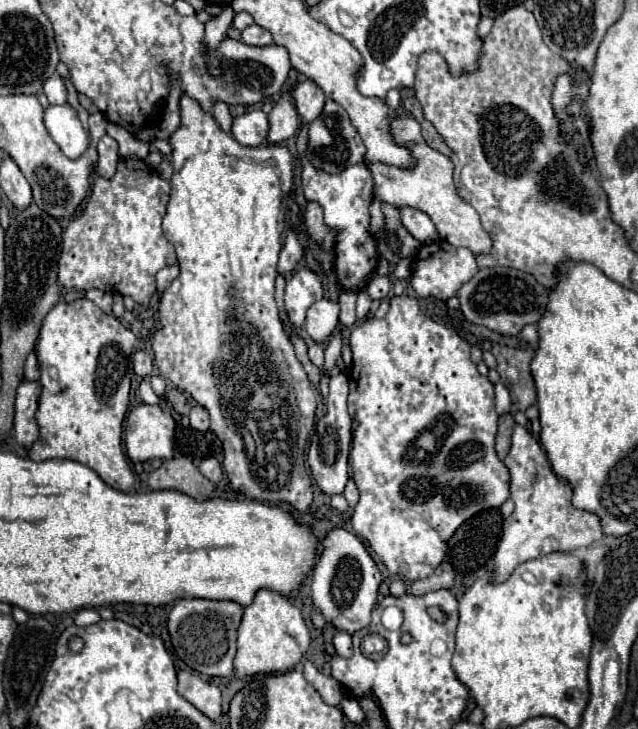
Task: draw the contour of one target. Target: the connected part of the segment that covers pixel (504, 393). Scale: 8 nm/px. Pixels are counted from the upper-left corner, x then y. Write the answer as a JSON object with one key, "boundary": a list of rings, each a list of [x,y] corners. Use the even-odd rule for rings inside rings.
{"boundary":[[[501,382],[495,384],[495,401],[495,410],[499,415],[510,412],[512,404],[510,393],[507,386]]]}

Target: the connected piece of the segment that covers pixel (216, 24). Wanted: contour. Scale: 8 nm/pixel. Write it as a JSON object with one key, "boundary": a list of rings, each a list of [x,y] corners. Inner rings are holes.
{"boundary":[[[227,6],[227,8],[223,8],[223,12],[221,12],[219,16],[211,18],[211,20],[205,24],[203,46],[205,46],[207,50],[215,50],[215,48],[221,44],[221,40],[227,36],[229,26],[233,24],[233,16],[235,16],[233,8]]]}

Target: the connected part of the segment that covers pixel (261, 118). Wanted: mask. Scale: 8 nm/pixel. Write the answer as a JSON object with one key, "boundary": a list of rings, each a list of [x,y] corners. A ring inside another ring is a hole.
{"boundary":[[[253,108],[247,114],[235,116],[231,126],[231,136],[241,146],[261,146],[269,134],[269,120],[261,108]]]}

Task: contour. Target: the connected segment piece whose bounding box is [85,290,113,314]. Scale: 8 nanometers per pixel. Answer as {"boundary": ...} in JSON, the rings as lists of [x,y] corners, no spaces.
{"boundary":[[[89,290],[87,294],[85,294],[89,300],[93,300],[103,312],[111,312],[111,304],[113,304],[113,298],[111,298],[111,294],[109,292],[103,292],[103,290]]]}

